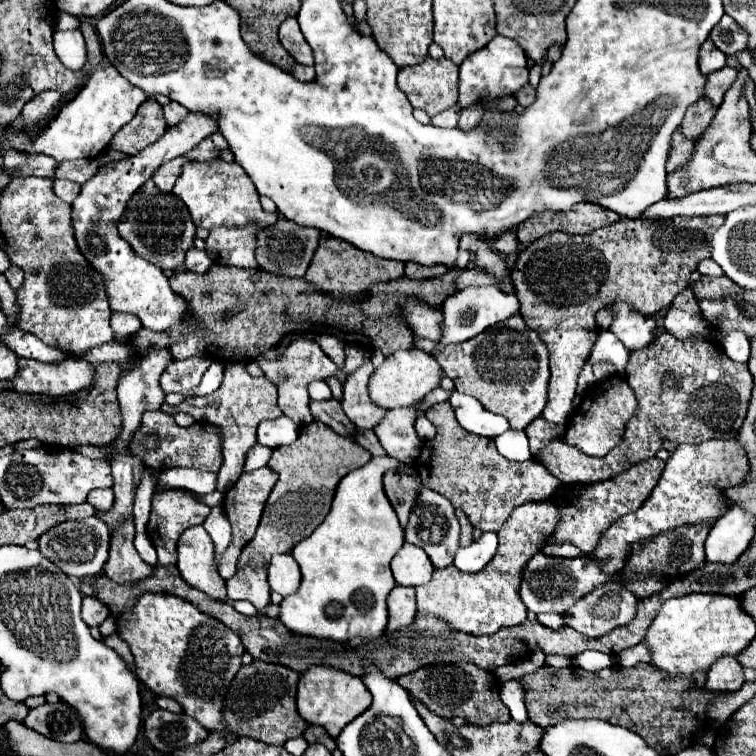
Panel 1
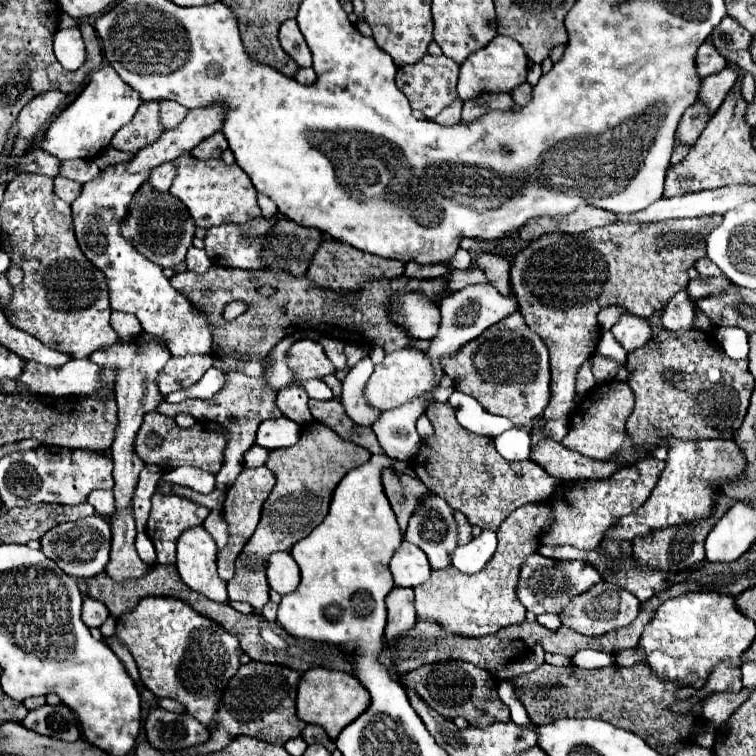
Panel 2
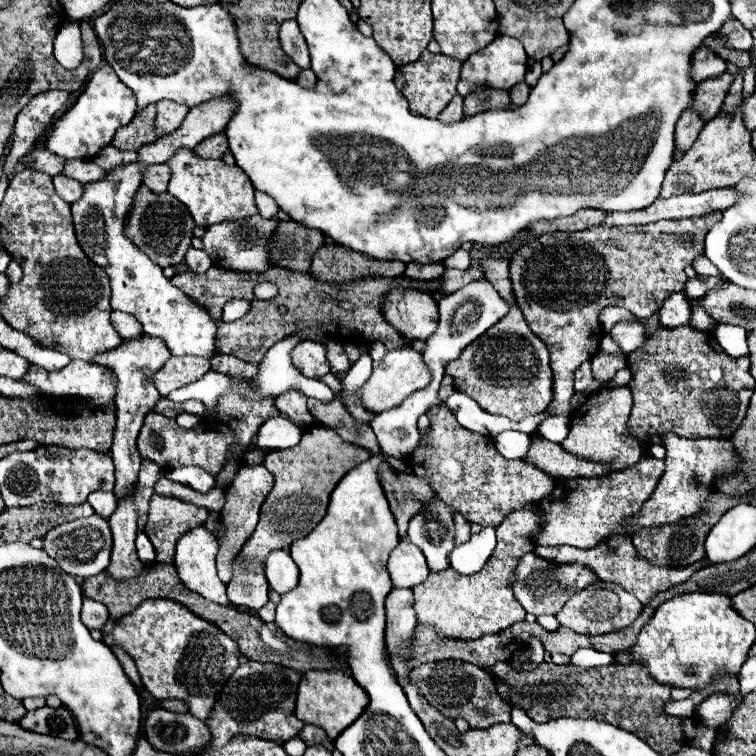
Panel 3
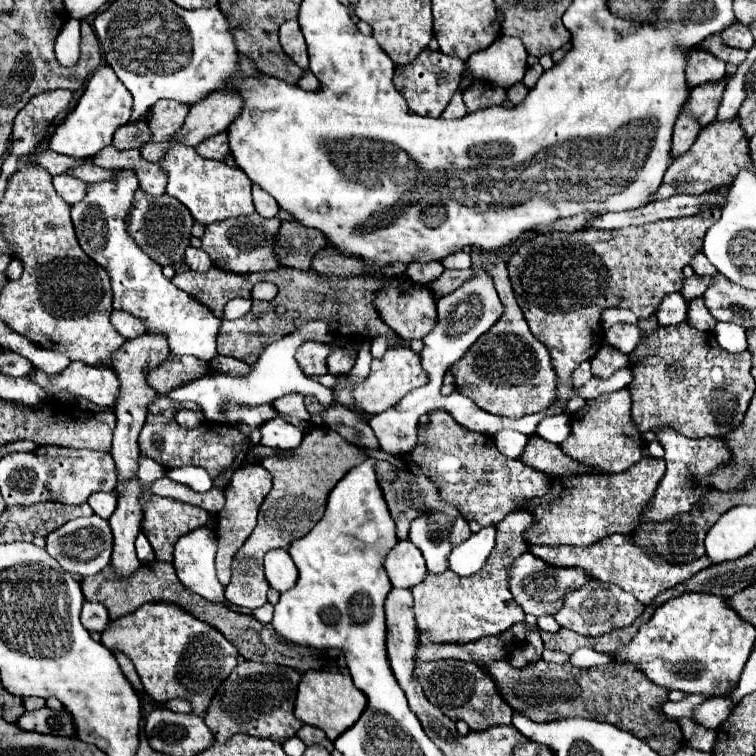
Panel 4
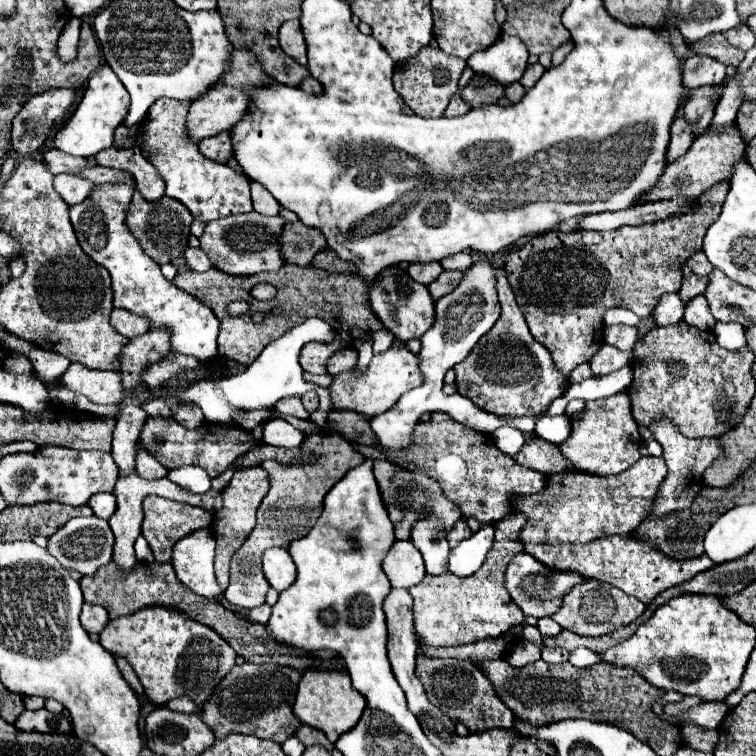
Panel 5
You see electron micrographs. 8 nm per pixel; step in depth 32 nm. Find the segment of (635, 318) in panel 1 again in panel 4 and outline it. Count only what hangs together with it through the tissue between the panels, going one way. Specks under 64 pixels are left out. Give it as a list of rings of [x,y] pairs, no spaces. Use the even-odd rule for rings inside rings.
[[[616,324],[616,326],[612,326],[612,328],[606,330],[606,340],[612,346],[616,346],[620,352],[630,354],[636,348],[636,344],[642,340],[642,334],[640,334],[638,326]]]

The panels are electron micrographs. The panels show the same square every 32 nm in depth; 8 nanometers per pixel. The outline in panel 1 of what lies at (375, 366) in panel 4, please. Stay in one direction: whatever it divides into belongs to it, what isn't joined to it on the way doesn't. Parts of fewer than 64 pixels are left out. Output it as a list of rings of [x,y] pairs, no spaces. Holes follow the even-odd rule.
[[[418,348],[398,350],[394,354],[390,354],[382,362],[382,366],[376,368],[374,374],[370,376],[368,396],[376,406],[380,406],[384,410],[408,406],[412,402],[422,400],[430,390],[434,390],[440,384],[440,372],[442,372],[442,368],[438,366],[438,362],[430,354],[426,354]]]

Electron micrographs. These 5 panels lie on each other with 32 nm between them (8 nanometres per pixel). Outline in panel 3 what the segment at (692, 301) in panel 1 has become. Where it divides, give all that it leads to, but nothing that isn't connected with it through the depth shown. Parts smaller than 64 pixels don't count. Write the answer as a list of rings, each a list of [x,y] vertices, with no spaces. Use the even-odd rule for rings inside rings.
[[[682,292],[668,296],[658,312],[660,324],[666,328],[676,328],[690,322],[690,300]]]

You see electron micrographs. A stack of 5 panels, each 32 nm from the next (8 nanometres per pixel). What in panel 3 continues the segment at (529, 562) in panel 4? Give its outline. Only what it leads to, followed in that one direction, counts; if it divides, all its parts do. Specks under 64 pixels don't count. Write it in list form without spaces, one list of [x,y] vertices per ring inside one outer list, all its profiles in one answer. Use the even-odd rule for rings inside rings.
[[[528,552],[516,564],[512,592],[514,592],[514,598],[520,602],[520,606],[526,612],[530,612],[534,616],[556,614],[566,604],[568,596],[572,596],[572,592],[586,588],[594,580],[596,580],[596,576],[592,576],[592,572],[588,572],[588,568],[568,566],[568,564],[552,564],[548,560],[540,560],[540,556],[536,556],[534,552]]]

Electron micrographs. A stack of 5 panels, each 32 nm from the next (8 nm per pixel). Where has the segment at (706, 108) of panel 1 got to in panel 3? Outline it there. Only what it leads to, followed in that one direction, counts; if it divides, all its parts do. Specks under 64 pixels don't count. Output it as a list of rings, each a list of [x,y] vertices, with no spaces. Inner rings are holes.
[[[684,110],[676,124],[676,132],[674,132],[676,150],[686,152],[696,142],[702,128],[704,128],[704,122],[700,120],[700,116],[696,116],[696,112],[692,110]]]

